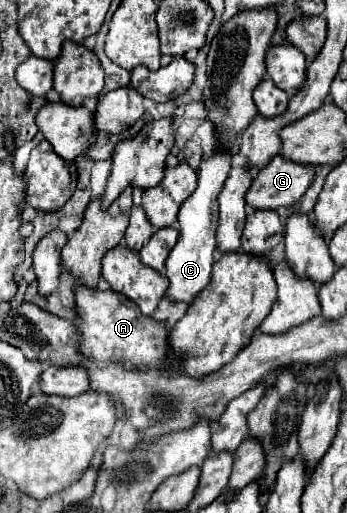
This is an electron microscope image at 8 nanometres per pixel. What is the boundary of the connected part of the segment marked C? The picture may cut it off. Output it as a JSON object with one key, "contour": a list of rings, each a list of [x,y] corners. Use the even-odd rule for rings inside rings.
{"contour":[[[217,148],[213,152],[213,156],[205,158],[201,162],[201,170],[199,170],[199,182],[197,182],[197,190],[195,194],[191,194],[179,208],[179,240],[175,244],[175,248],[171,250],[165,268],[167,268],[167,278],[169,278],[169,288],[167,288],[167,300],[171,302],[185,302],[191,304],[199,292],[211,282],[211,266],[213,266],[213,250],[215,250],[215,228],[217,228],[217,196],[223,188],[223,182],[227,178],[231,170],[231,156],[229,154],[217,154]]]}

